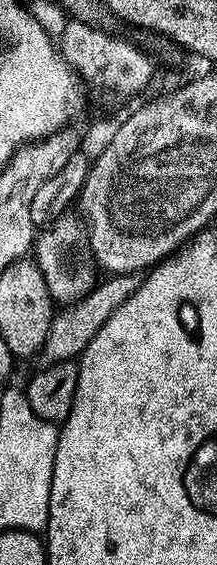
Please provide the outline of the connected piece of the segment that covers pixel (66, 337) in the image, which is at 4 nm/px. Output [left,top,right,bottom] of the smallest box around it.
[38,273,142,365]

